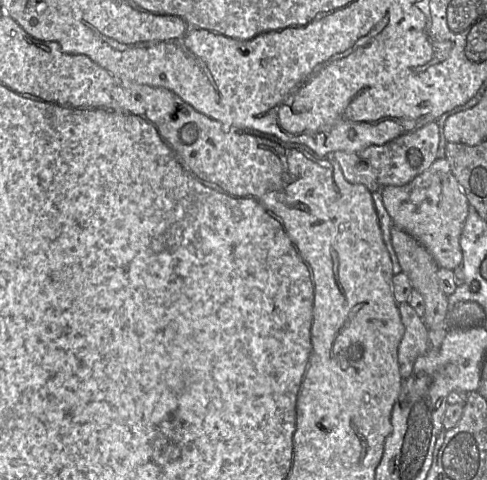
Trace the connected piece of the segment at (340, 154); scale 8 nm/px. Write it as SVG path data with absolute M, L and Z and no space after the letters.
M336 151L332 154L344 178L354 184L364 185L371 193L380 190L375 175L358 156L357 152Z

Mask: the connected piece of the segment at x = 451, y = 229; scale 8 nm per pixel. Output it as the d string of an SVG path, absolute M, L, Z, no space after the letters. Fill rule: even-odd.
M437 158L428 169L405 185L381 187L381 194L393 226L419 241L440 268L453 270L461 265L460 236L468 215L469 201L446 158Z

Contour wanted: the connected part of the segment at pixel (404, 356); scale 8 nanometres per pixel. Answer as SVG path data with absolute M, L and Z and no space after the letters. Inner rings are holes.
M409 304L397 305L404 326L404 334L398 347L399 373L404 381L411 376L417 358L428 351L428 329Z

